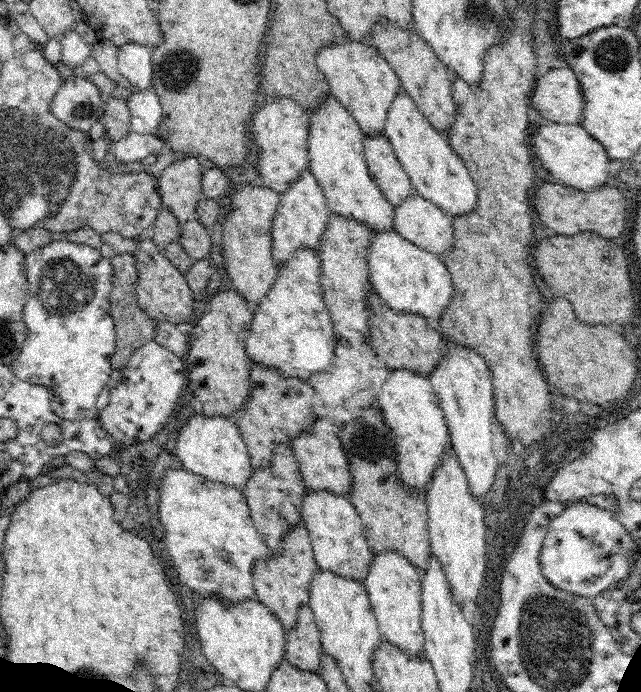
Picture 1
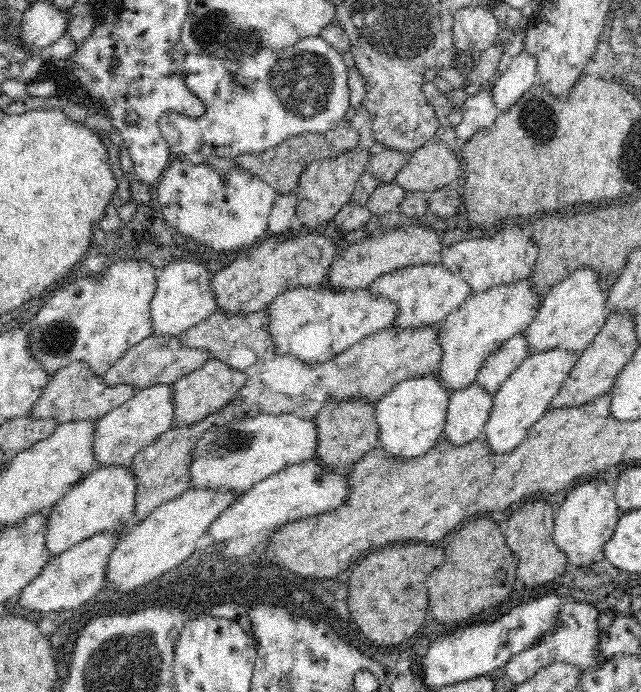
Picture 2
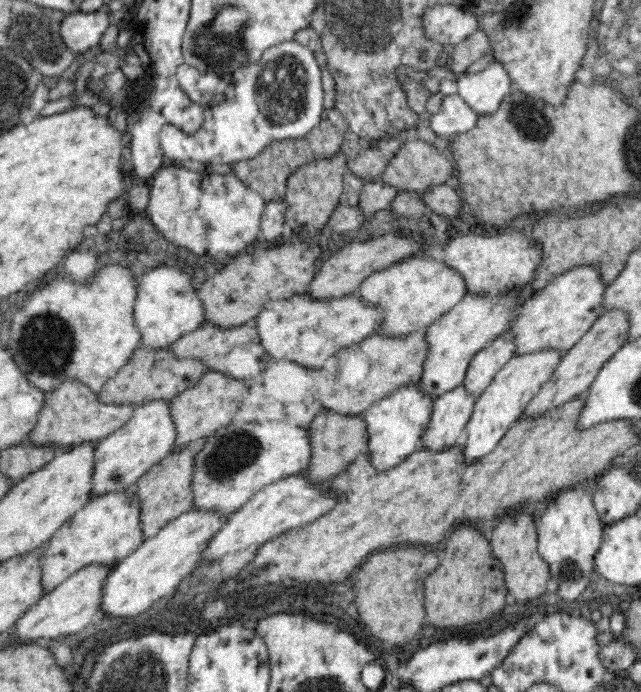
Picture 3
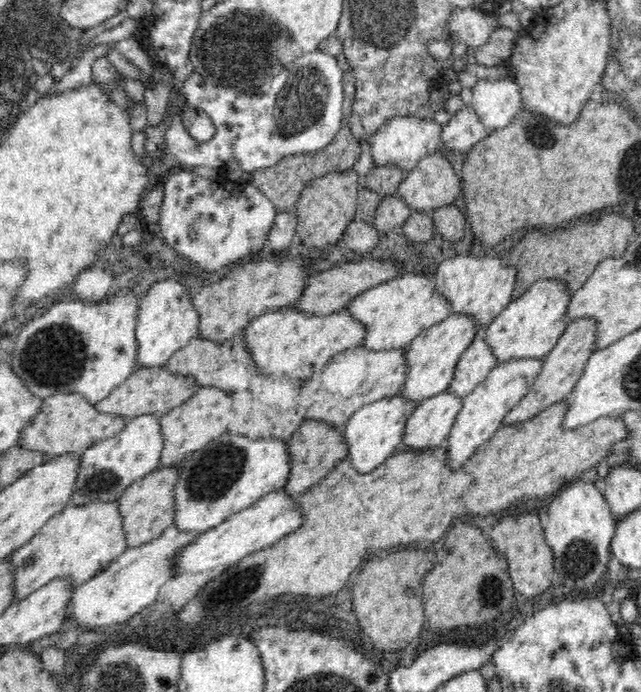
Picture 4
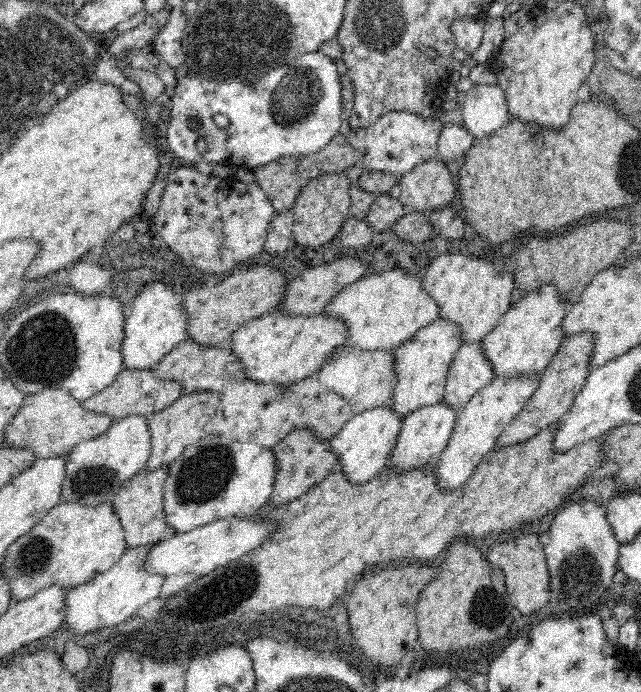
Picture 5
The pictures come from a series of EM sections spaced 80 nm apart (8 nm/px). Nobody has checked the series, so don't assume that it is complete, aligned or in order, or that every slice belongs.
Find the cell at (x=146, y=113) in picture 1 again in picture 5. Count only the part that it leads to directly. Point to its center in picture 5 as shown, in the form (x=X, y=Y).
(x=455, y=138)

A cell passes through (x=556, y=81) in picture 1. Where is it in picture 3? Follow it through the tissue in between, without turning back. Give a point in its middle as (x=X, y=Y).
(x=617, y=494)

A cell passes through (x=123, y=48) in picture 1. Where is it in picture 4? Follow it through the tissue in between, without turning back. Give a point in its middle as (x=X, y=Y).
(x=496, y=102)

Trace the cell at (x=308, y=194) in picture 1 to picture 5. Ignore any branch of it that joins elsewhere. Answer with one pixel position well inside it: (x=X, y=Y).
(x=384, y=310)

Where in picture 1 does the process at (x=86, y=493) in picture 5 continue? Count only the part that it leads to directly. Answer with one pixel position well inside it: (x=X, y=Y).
(x=338, y=544)

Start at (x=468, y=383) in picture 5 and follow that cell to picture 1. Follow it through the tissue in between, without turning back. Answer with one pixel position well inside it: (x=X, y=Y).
(x=380, y=156)

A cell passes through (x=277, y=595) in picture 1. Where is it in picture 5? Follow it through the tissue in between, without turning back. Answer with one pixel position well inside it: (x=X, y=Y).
(x=53, y=422)

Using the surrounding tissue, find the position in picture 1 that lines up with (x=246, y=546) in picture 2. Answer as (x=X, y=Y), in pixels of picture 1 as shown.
(x=504, y=483)

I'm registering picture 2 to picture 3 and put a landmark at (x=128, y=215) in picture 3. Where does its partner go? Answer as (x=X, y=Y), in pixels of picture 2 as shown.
(x=137, y=217)

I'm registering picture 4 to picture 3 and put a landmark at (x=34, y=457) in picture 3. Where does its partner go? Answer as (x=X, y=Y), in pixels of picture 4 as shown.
(x=32, y=452)

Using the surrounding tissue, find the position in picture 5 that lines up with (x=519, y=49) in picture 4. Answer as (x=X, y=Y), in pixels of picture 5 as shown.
(x=508, y=46)

